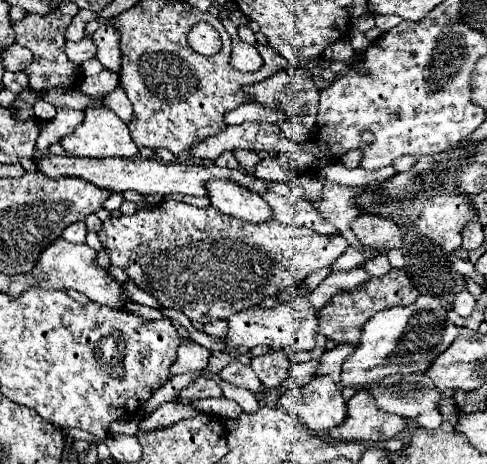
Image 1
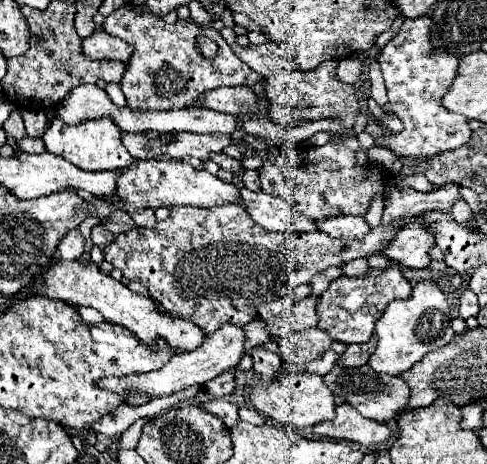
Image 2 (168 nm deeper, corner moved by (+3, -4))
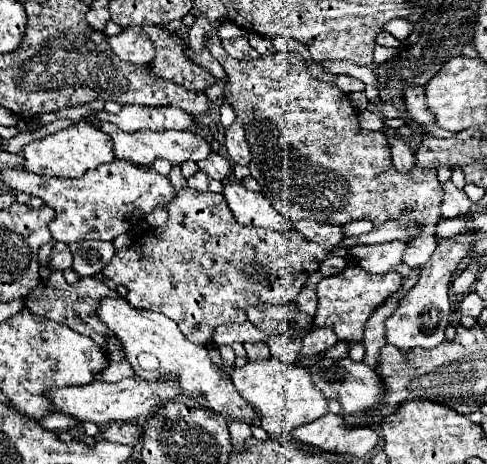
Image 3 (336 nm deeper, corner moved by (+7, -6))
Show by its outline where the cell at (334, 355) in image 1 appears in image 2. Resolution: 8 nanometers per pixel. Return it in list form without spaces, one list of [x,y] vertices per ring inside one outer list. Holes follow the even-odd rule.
[[[371,336],[371,340],[365,344],[349,344],[347,350],[339,356],[339,364],[347,368],[363,366],[365,360],[369,360],[369,356],[373,354],[375,346],[377,346],[377,336]]]

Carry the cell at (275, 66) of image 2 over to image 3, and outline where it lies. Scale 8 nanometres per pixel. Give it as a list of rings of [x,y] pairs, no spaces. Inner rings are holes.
[[[217,34],[207,36],[207,48],[227,74],[225,98],[237,114],[235,122],[225,130],[225,150],[233,162],[251,170],[251,176],[263,188],[263,196],[271,200],[277,212],[291,222],[311,218],[341,226],[367,218],[375,226],[393,220],[399,222],[401,228],[425,228],[419,236],[413,236],[407,242],[407,248],[433,236],[441,218],[441,184],[437,180],[437,170],[421,170],[415,166],[409,174],[401,174],[393,166],[385,132],[363,130],[357,120],[357,110],[351,106],[347,94],[343,94],[333,82],[311,78],[301,54],[279,52],[275,56],[261,56],[253,62],[237,62],[225,54]]]

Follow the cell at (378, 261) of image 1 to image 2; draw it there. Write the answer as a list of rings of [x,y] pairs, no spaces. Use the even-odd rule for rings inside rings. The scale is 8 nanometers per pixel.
[[[353,260],[347,266],[343,266],[343,274],[351,276],[351,278],[361,278],[367,274],[367,270],[369,270],[367,260]]]

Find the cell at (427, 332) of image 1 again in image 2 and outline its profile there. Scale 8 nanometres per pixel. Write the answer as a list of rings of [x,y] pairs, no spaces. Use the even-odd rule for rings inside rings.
[[[419,282],[413,288],[409,300],[393,300],[385,308],[383,316],[375,322],[375,334],[379,340],[373,356],[369,356],[367,360],[367,366],[379,374],[391,376],[401,376],[425,354],[439,350],[441,346],[449,344],[455,336],[451,328],[449,304],[439,286],[433,282]]]

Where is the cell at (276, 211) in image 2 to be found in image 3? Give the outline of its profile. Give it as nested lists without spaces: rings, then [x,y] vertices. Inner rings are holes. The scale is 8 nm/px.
[[[227,182],[223,196],[235,220],[243,226],[263,226],[271,230],[287,230],[289,226],[261,192],[251,192],[241,182]]]

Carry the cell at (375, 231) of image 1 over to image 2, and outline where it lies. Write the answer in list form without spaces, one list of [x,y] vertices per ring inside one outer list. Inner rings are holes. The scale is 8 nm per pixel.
[[[335,216],[327,220],[319,220],[317,226],[321,232],[327,232],[329,236],[341,240],[361,240],[371,230],[369,224],[357,216]]]

